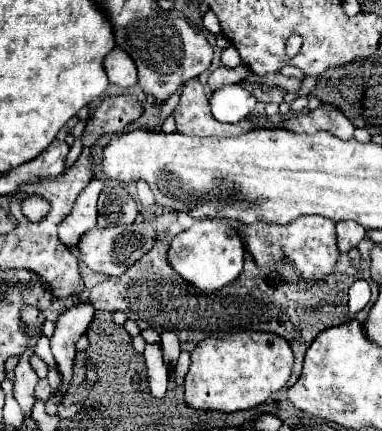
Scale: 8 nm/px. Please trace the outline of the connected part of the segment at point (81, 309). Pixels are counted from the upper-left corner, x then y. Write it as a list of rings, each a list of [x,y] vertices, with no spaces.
[[[78,303],[74,307],[70,307],[64,315],[60,315],[56,321],[56,331],[50,339],[50,343],[52,343],[52,355],[58,363],[58,371],[62,375],[62,389],[60,389],[60,393],[52,395],[52,399],[46,401],[46,413],[50,413],[50,415],[56,415],[56,405],[68,389],[68,383],[72,379],[74,355],[76,355],[74,345],[88,331],[94,313],[96,313],[96,309],[92,303]]]

